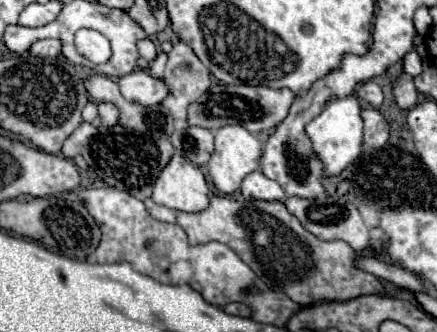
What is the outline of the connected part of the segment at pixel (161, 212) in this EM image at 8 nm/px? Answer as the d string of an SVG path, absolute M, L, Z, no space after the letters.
M146 199L144 201L148 213L158 219L158 221L164 221L164 223L176 223L176 211L174 209L168 209L168 207L162 207L162 205L156 205L152 199Z

